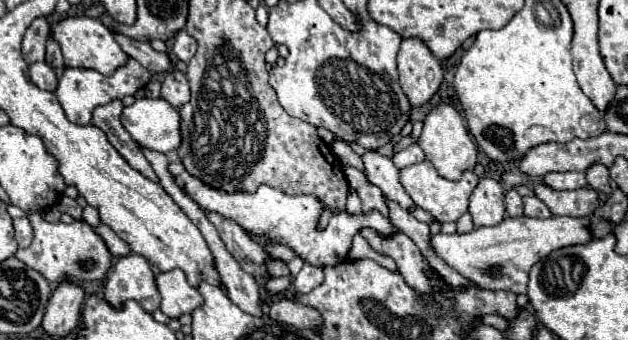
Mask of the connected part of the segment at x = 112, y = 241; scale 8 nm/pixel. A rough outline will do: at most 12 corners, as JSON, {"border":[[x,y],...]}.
{"border":[[99,224],[95,232],[105,240],[113,256],[131,252],[111,228]]}

